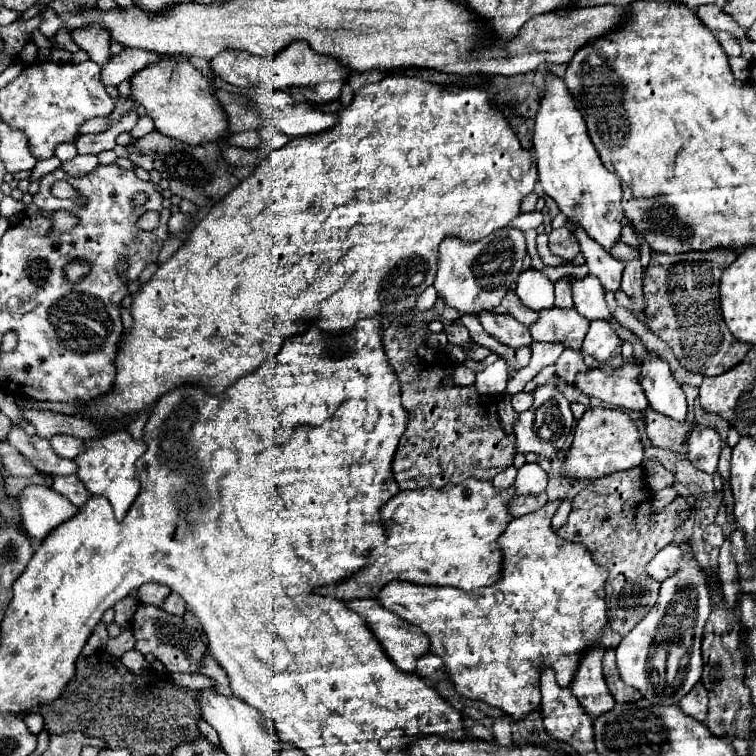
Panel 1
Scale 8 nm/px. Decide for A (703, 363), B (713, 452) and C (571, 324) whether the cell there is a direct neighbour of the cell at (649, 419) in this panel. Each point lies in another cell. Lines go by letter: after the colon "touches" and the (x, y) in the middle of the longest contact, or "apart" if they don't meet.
A: apart
B: touches (687, 436)
C: apart

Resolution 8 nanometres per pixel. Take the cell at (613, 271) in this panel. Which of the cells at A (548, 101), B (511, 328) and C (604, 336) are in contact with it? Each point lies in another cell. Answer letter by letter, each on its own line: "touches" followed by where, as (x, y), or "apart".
A: touches (590, 236)
B: apart
C: apart

